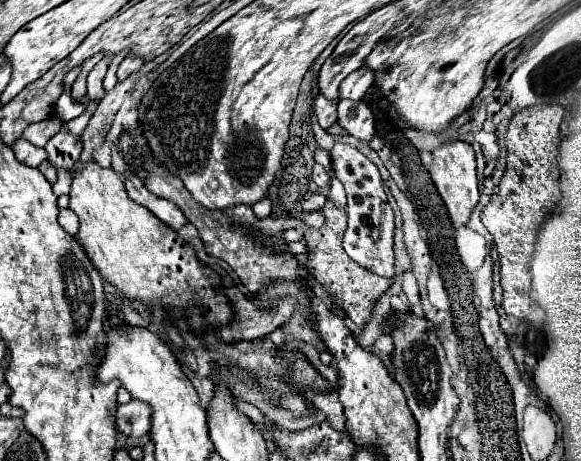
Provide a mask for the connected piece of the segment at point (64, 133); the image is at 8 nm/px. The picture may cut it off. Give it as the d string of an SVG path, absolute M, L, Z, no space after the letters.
M65 127L59 133L53 135L47 145L45 145L47 153L49 153L49 161L55 167L67 167L71 169L81 153L81 137L71 135Z

